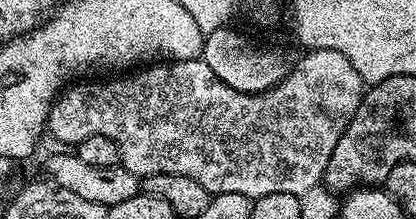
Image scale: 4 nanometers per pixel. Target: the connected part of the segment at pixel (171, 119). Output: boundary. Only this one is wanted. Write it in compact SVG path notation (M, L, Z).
M314 48L305 51L303 55L304 57L296 65L293 63L289 67L288 72L280 82L273 88L266 89L265 92L242 93L232 89L211 72L210 66L206 64L204 59L157 62L151 66L141 67L131 74L120 74L115 78L101 79L104 80L101 84L76 82L67 87L52 104L51 112L48 115L47 131L50 136L62 143L60 144L62 146L75 146L82 142L82 138L90 138L93 134L102 134L102 138L110 138L114 142L114 146L118 146L122 167L130 170L130 174L141 178L154 174L182 174L182 178L194 178L194 182L206 186L206 190L213 194L229 192L230 194L242 194L249 198L265 196L266 194L300 196L306 190L313 188L315 184L323 181L326 162L330 162L330 154L334 154L334 146L338 146L338 138L342 138L346 126L352 121L352 115L358 110L360 100L366 91L364 79L360 77L358 70L354 70L354 66L350 66L350 58L346 58L346 54L338 54L338 50Z

